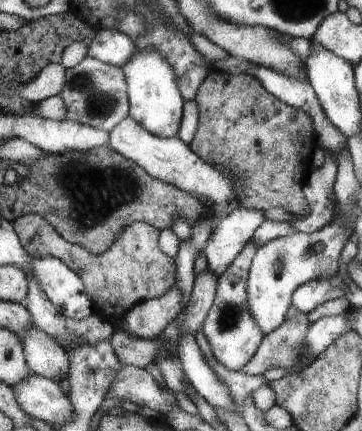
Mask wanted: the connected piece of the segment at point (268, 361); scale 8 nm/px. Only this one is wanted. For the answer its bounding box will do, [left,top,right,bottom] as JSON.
[240,304,310,375]

